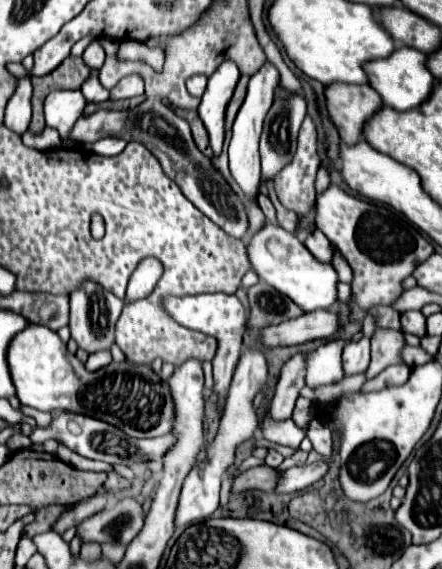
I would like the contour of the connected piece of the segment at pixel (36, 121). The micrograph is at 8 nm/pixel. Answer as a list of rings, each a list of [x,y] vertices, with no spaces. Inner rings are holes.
[[[69,56],[53,72],[31,78],[33,82],[33,120],[29,124],[31,134],[41,134],[41,130],[45,128],[45,118],[43,118],[45,96],[53,90],[79,90],[81,84],[87,80],[89,72],[91,68],[83,62],[83,58]]]

